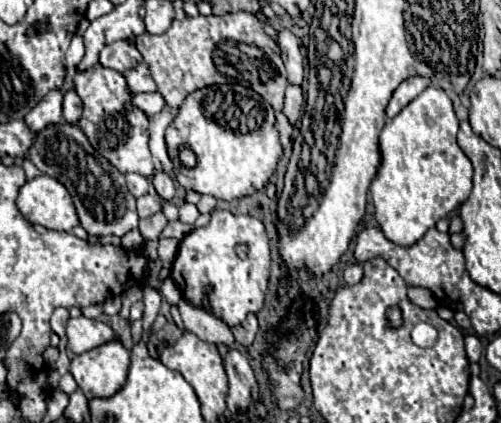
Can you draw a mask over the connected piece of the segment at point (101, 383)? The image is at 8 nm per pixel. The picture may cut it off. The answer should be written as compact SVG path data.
M113 339L71 359L71 375L87 397L109 397L121 389L129 369L129 351Z

